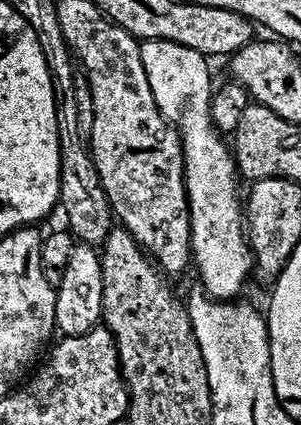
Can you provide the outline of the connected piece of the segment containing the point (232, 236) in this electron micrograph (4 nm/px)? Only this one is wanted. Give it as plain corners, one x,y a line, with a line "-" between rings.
145,39
140,43
142,65
146,69
146,77
150,81
150,93
154,93
154,101
168,122
180,133
180,144
184,147
184,188
188,194
188,216
192,230
191,258
194,260
194,271
200,274
199,286
214,300
232,301
237,298
244,278
249,278
253,270
252,248
246,238
246,223
242,218
242,199
236,196
236,179
238,172
236,161
227,142
222,140
210,117
210,97
214,90
214,82
208,76
209,60
199,55
194,49
186,49
186,45
178,45
165,39

